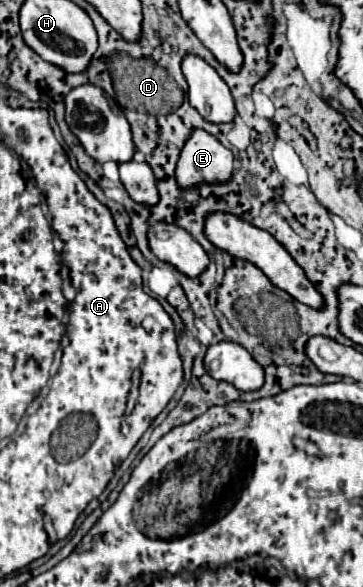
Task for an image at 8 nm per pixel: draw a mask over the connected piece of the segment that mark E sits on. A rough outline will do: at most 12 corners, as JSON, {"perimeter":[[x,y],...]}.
{"perimeter":[[204,129],[180,151],[176,181],[228,181],[232,151]]}

